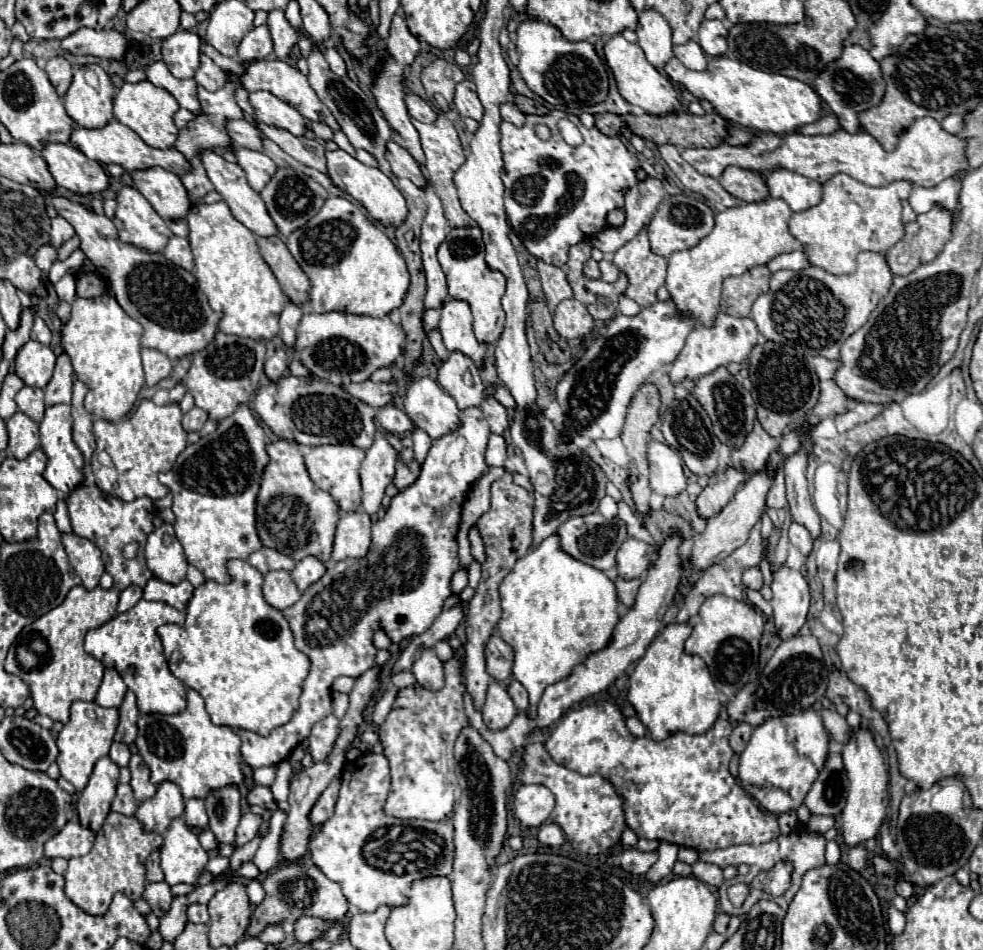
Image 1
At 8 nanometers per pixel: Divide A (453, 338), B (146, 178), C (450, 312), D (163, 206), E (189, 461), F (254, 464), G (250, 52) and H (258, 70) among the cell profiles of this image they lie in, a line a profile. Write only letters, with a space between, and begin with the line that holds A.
A C
B D
E F
G
H

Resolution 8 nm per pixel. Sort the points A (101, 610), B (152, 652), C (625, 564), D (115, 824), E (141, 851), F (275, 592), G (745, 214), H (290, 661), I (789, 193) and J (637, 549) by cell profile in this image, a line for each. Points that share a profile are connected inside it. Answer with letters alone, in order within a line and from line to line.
A
B
C J
D E
F
G
H
I

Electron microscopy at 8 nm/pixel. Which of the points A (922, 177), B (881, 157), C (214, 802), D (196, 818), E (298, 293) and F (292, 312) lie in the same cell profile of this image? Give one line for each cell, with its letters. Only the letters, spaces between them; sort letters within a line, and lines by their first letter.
A B
C
D
E
F

